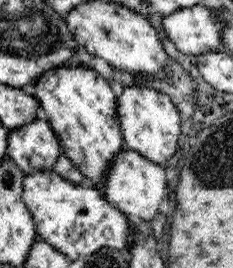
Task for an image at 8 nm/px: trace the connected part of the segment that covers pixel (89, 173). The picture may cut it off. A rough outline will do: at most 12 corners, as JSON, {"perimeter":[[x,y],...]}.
{"perimeter":[[73,61],[34,84],[62,152],[102,189],[122,148],[108,80]]}

